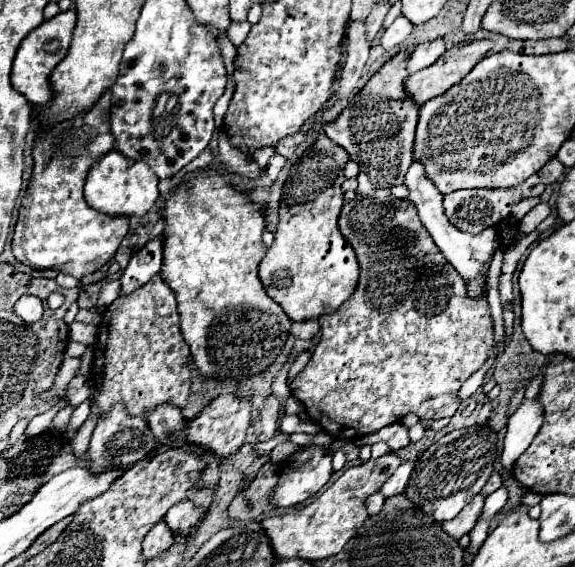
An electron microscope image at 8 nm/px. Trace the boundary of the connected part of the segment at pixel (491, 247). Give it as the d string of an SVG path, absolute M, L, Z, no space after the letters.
M414 161L406 173L404 179L404 187L408 189L408 201L416 205L418 213L420 213L420 221L426 225L426 229L430 231L434 243L440 247L440 251L446 255L446 259L452 263L452 267L464 277L466 285L468 285L468 293L472 299L480 299L482 295L488 293L488 267L492 263L492 257L498 249L498 237L496 237L496 229L484 229L478 235L470 235L470 233L462 233L458 231L444 215L442 209L442 193L430 183L430 179L426 179L424 175L424 167Z

